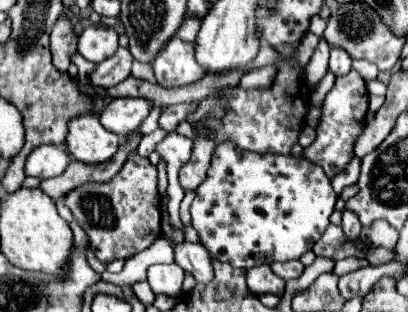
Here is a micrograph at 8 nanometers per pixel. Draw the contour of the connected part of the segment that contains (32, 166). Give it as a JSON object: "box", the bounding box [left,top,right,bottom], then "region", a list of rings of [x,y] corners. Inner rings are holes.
{"box":[25,146,69,178],"region":[[[37,146],[27,162],[25,162],[25,174],[37,176],[37,178],[55,178],[65,172],[69,164],[69,156],[59,146]]]}

